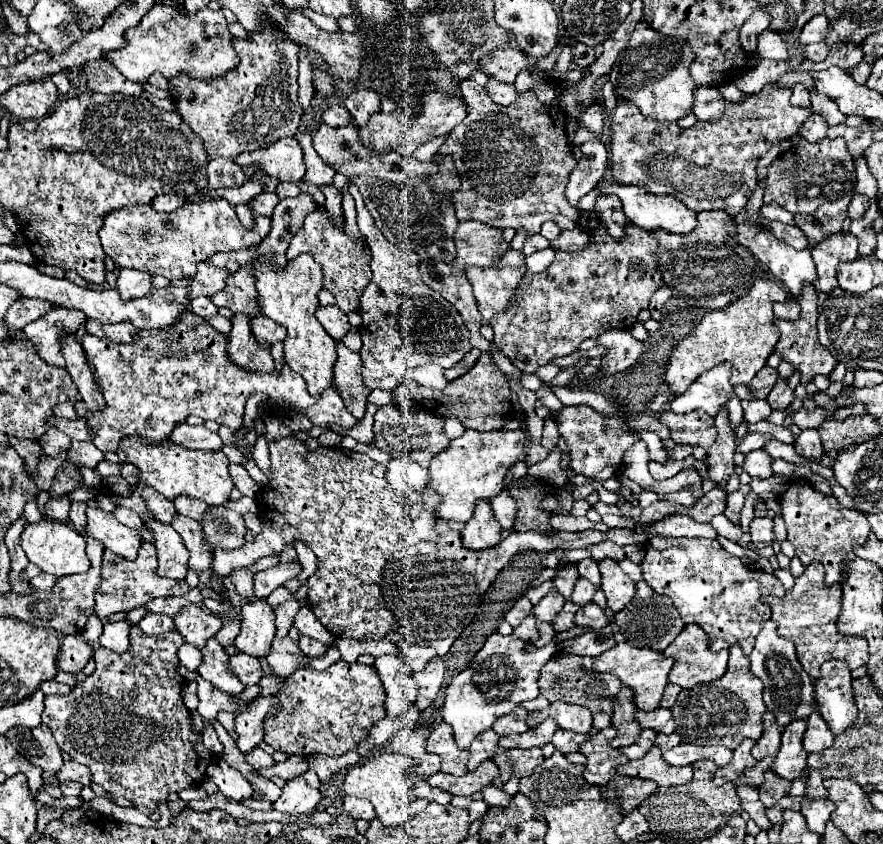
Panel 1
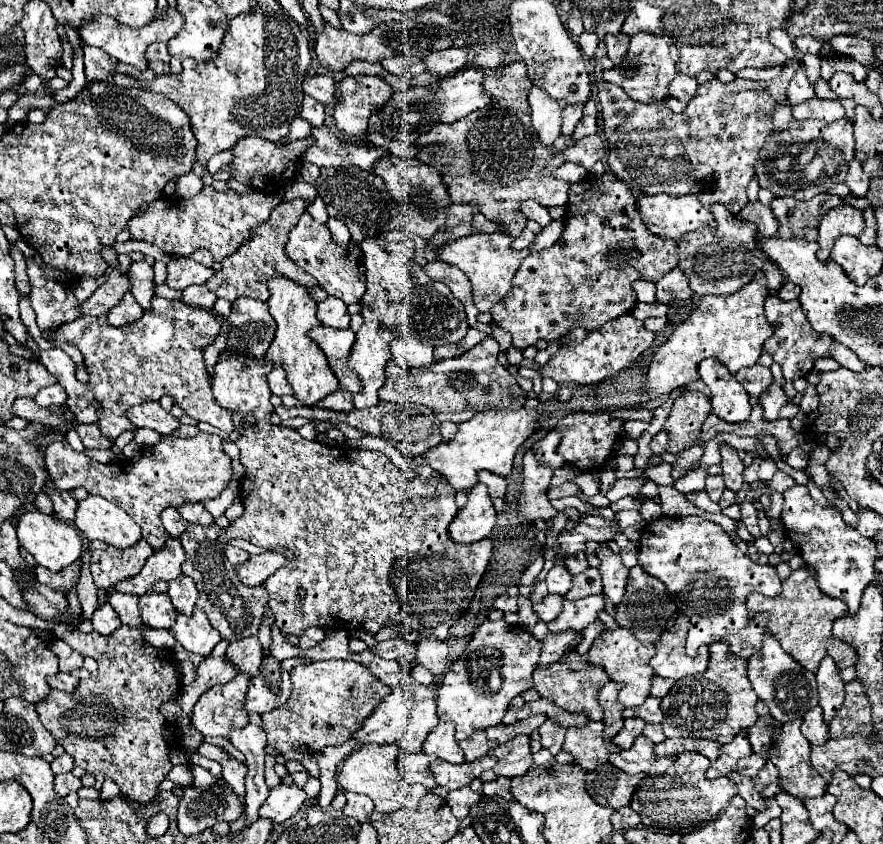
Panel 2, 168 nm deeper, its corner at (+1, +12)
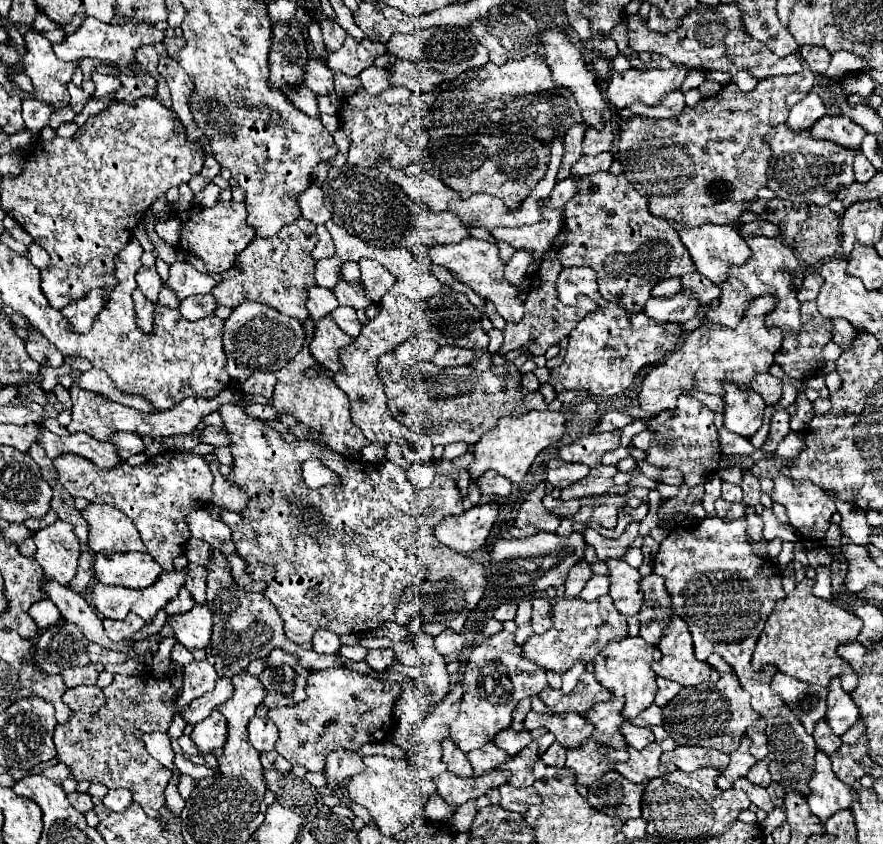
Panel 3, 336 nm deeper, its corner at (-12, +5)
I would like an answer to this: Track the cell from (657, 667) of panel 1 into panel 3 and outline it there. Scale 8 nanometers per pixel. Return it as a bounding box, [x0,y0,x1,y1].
[594,637,660,719]

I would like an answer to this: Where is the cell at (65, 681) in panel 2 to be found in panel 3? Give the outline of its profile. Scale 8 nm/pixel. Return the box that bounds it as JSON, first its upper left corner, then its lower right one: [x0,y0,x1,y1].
[62,685,104,713]

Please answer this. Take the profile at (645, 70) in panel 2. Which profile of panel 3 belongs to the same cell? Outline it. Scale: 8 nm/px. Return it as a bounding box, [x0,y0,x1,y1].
[608,65,688,109]

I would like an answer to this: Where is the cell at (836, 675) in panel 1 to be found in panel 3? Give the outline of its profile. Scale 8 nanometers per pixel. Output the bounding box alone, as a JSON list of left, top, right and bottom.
[826,677,858,737]

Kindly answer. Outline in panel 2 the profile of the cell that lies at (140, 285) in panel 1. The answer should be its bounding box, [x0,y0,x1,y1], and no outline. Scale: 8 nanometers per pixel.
[79,270,129,316]

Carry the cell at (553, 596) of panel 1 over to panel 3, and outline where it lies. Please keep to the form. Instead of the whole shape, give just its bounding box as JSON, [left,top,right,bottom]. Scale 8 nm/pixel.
[564,561,592,599]

